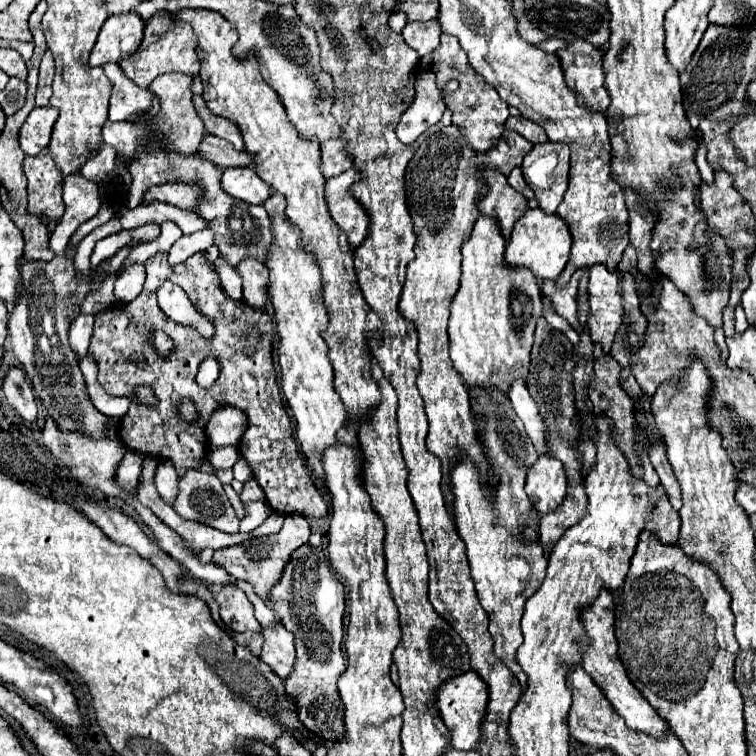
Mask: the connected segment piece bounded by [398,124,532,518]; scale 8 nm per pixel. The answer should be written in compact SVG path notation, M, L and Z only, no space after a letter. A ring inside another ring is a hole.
M446 126L442 132L430 134L416 150L414 158L408 162L406 168L406 202L408 202L408 210L412 216L412 224L414 224L414 234L416 234L416 244L414 244L414 254L416 258L408 264L408 274L406 274L406 282L404 282L404 290L398 302L398 310L402 312L404 318L412 320L418 332L418 356L420 356L420 374L416 380L418 392L424 400L424 408L426 408L426 416L428 416L428 450L440 458L442 462L442 492L444 492L444 500L446 500L446 508L448 514L454 518L454 508L452 508L452 486L450 486L450 470L456 466L456 462L460 460L460 456L468 456L472 462L476 462L478 470L484 468L484 454L482 448L478 446L476 434L474 434L474 418L470 412L470 402L468 402L468 392L462 384L460 374L454 370L450 356L448 356L448 334L446 334L446 322L450 316L450 302L454 298L454 290L458 290L458 282L460 282L460 274L462 274L462 242L466 240L466 234L470 234L470 226L474 226L474 222L478 220L478 210L476 210L476 196L482 194L482 184L476 180L476 170L480 168L494 168L498 172L502 172L504 176L508 176L516 166L522 164L524 154L532 148L532 144L522 138L516 132L506 130L502 134L502 138L498 140L498 144L488 150L486 154L474 154L474 150L470 150L458 128L456 126Z

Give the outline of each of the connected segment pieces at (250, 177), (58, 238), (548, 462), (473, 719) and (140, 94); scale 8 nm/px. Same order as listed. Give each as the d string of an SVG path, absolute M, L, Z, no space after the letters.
M252 166L226 168L220 182L226 194L248 204L262 204L270 196L270 186L256 174Z
M82 175L67 176L63 181L62 190L66 210L50 236L50 248L56 254L64 252L70 236L78 226L96 216L98 208L102 206L98 198L98 184L82 178Z
M542 454L528 470L526 494L540 514L552 512L566 494L566 474L562 462Z
M468 670L460 676L458 684L456 684L456 676L446 680L442 686L438 686L436 692L436 708L440 712L442 722L446 724L446 728L450 730L450 744L452 748L458 750L476 750L478 742L480 742L480 722L488 704L488 688L484 684L484 680L474 672Z
M106 64L104 72L112 82L112 98L110 98L110 120L112 122L134 122L142 118L152 106L152 92L138 88L130 82L118 64Z

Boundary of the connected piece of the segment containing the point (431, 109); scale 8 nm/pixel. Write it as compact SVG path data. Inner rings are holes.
M422 70L416 78L416 96L414 102L410 104L410 108L402 114L398 128L396 128L396 136L398 140L402 140L404 144L412 144L416 142L416 138L430 128L432 124L440 122L446 106L442 102L442 96L434 84L434 74L428 70Z

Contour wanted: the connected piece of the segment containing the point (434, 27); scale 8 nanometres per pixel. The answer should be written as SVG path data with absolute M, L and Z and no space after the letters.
M438 20L430 22L408 22L402 30L402 36L410 48L414 48L420 56L426 56L436 50L440 44L440 26Z

